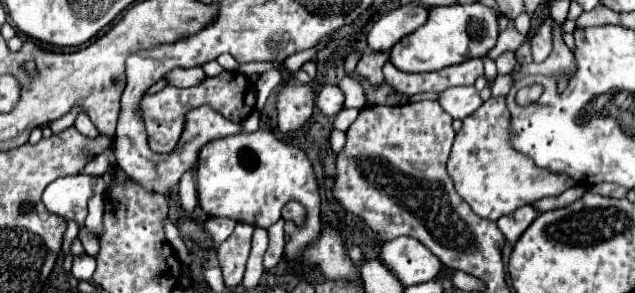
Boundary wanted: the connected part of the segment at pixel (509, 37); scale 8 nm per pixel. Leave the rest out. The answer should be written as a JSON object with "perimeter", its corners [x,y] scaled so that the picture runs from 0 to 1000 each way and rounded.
{"perimeter":[[[802,65],[798,99],[786,113],[783,160],[776,160],[776,174],[770,174],[770,188],[773,188],[773,195],[783,195],[783,188],[789,188],[789,181],[795,181],[795,174],[808,174],[808,181],[811,181],[811,174],[827,147],[827,133],[830,133],[830,126],[820,119],[820,113],[811,99],[808,65]]]}

